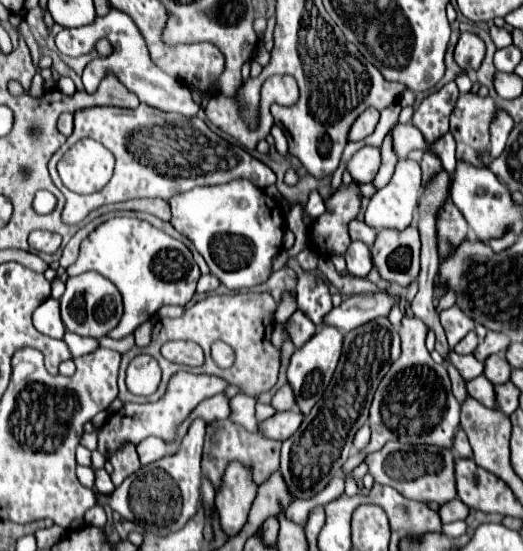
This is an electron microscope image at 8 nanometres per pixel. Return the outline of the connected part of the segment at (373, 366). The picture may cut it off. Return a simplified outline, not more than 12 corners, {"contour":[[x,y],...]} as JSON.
{"contour":[[388,319],[346,333],[280,471],[296,499],[342,471],[400,355]]}

